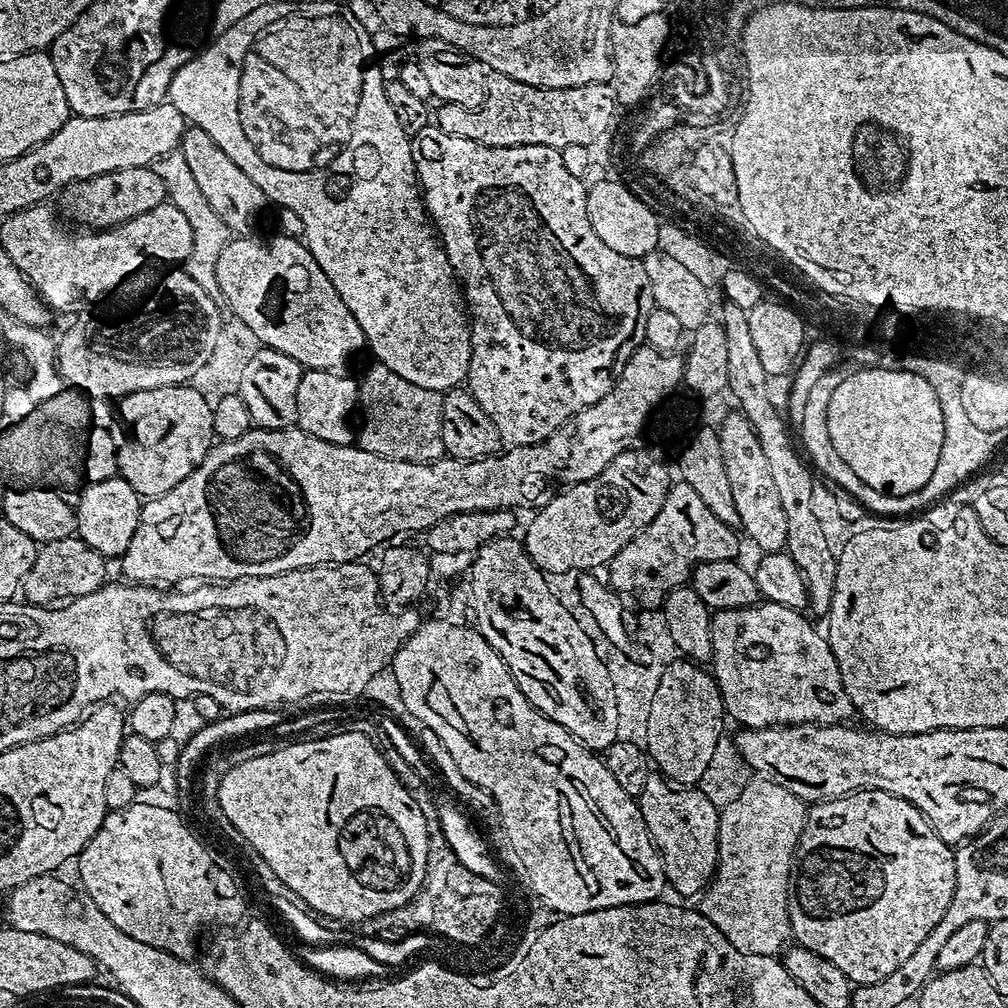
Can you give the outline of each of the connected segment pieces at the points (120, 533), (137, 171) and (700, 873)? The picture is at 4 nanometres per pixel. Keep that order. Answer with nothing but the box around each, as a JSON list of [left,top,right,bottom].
[[76,478,141,557],[60,166,167,230],[638,774,722,896]]

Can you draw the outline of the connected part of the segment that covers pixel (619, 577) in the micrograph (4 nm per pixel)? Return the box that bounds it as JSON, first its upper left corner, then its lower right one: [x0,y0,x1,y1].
[611,483,740,605]

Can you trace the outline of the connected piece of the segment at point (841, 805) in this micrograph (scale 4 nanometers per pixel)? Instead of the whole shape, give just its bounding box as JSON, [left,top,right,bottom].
[791,792,956,985]

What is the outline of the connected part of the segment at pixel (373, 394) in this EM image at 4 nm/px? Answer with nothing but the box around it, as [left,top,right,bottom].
[358,363,445,464]

